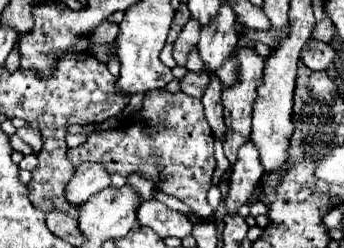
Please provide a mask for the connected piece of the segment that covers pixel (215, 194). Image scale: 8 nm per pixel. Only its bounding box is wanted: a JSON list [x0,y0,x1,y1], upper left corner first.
[207,186,222,222]

